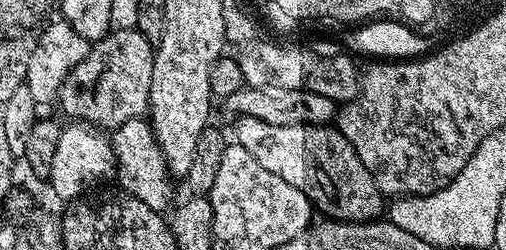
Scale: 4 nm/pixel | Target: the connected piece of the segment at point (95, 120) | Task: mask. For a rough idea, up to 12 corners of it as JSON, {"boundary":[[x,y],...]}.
{"boundary":[[116,28],[64,78],[70,118],[143,119],[155,45]]}

